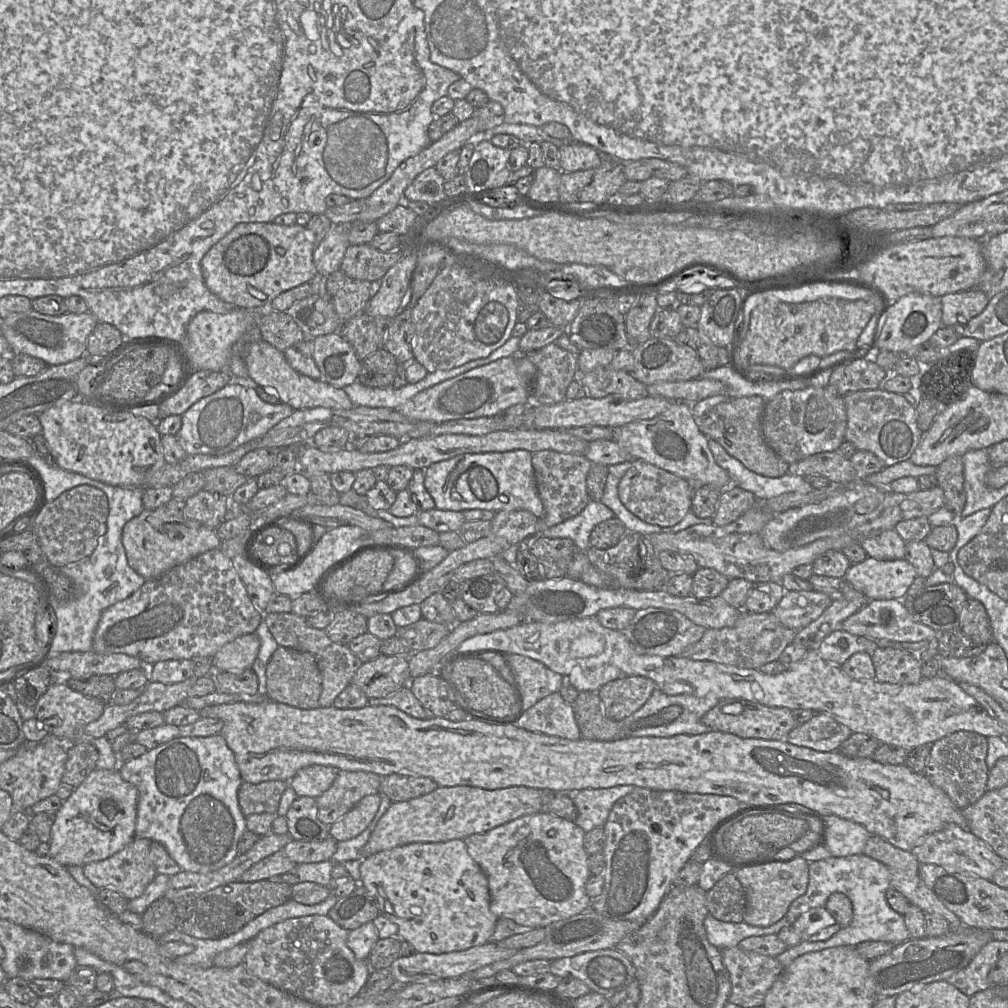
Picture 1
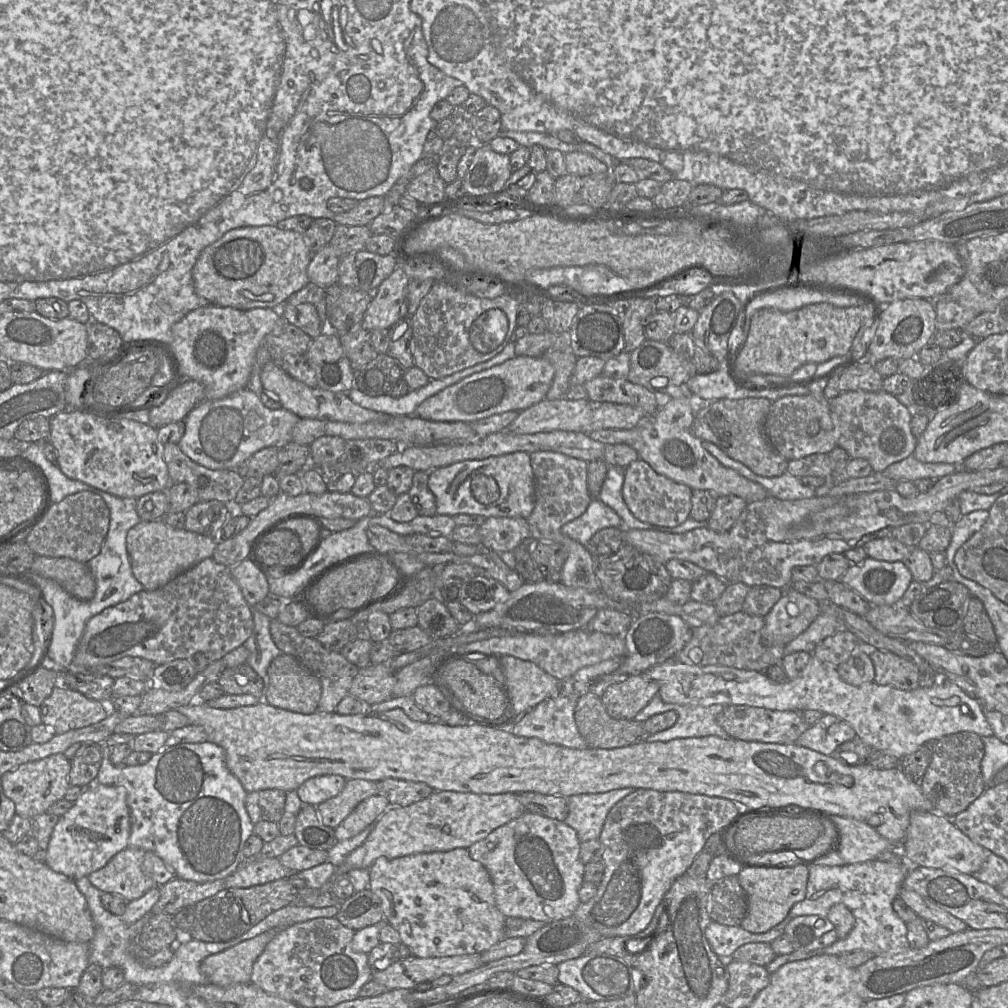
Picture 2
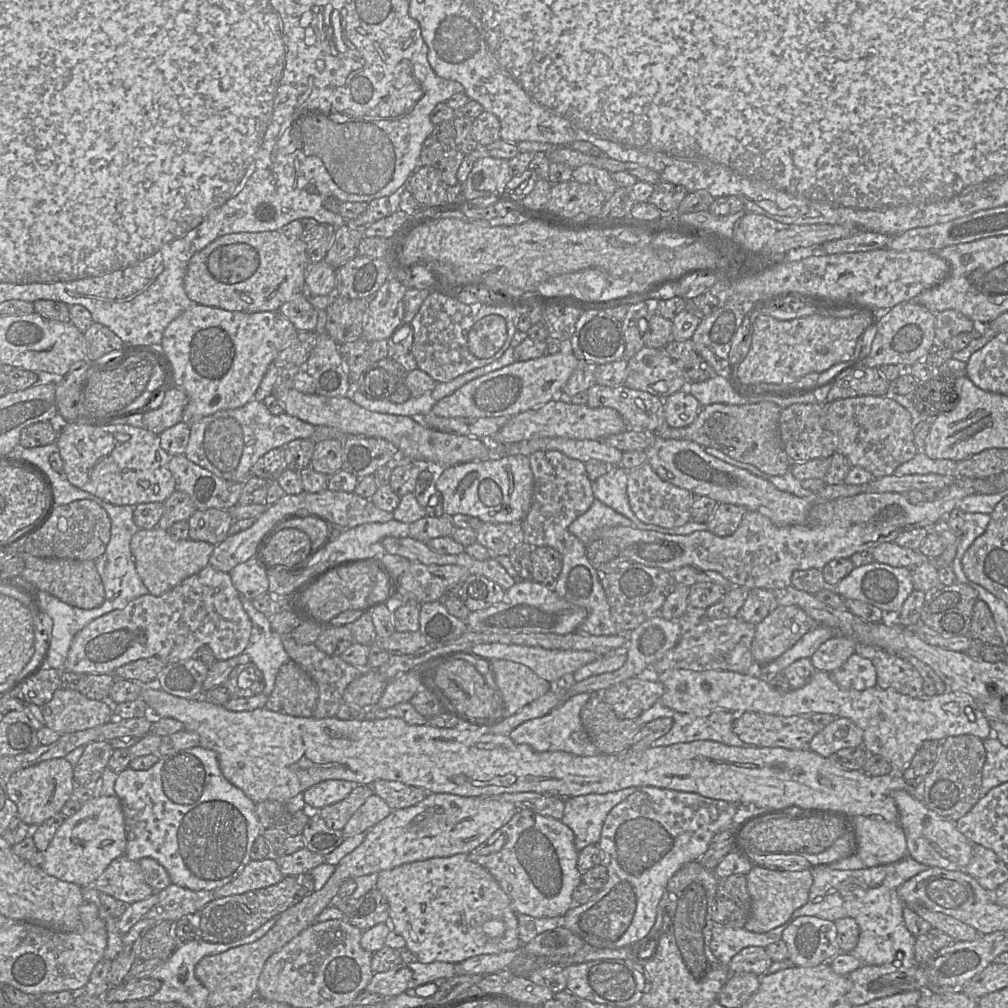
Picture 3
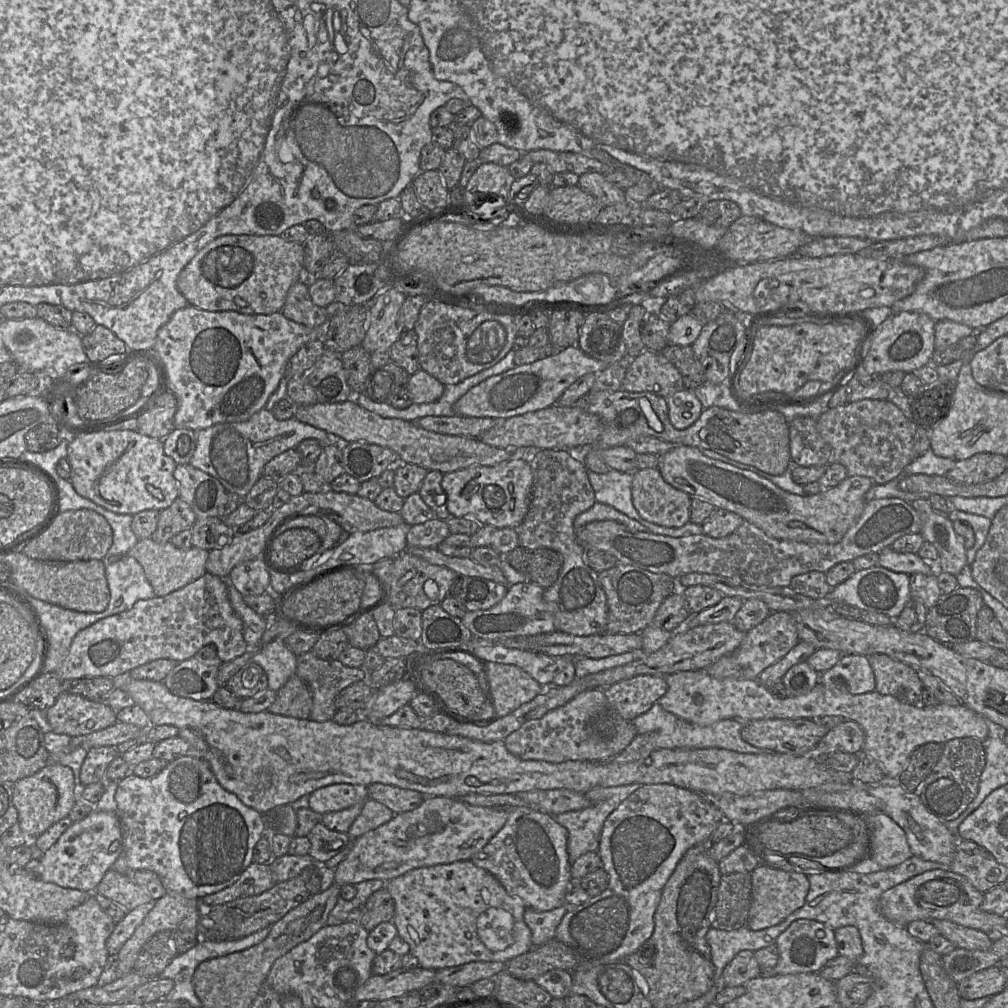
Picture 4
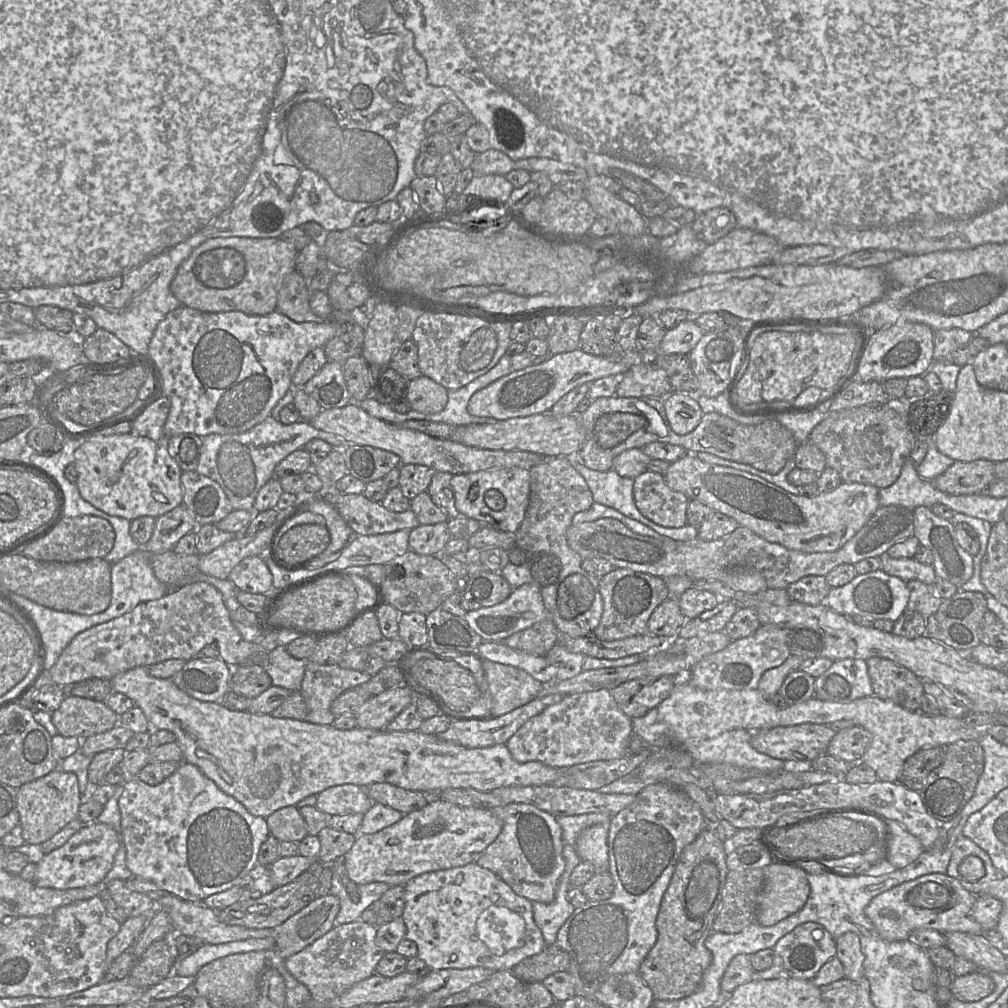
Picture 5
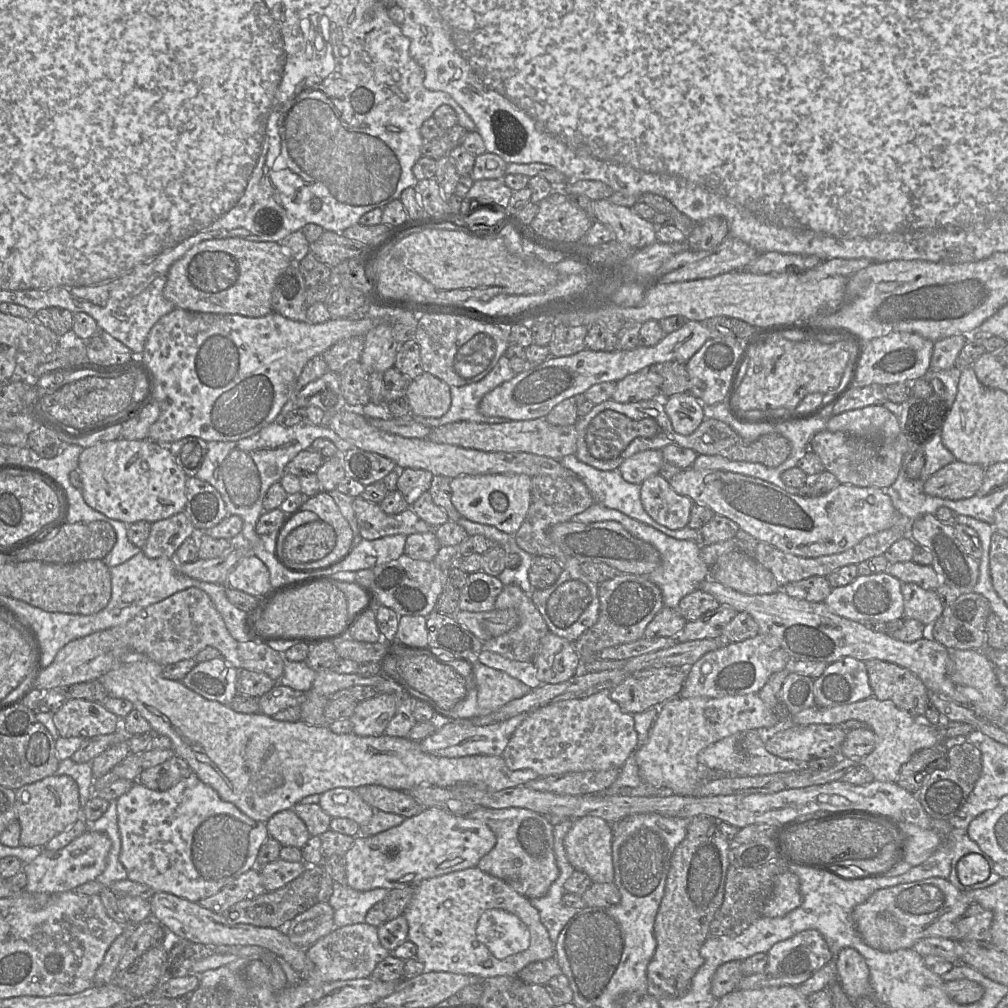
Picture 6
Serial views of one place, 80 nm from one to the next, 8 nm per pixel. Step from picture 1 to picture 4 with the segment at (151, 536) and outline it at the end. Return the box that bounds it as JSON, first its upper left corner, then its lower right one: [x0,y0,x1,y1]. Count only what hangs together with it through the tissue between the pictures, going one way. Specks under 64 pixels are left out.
[130,538,209,597]

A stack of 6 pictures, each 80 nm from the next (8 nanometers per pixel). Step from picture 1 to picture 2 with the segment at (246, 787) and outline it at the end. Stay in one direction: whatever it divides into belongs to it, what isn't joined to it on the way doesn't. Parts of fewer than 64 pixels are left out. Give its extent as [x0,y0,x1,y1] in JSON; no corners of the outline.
[245,789,286,823]

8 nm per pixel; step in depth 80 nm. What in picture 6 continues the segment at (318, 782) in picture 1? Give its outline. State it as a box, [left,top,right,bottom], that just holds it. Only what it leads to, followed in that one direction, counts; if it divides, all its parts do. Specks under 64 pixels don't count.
[320,788,374,825]

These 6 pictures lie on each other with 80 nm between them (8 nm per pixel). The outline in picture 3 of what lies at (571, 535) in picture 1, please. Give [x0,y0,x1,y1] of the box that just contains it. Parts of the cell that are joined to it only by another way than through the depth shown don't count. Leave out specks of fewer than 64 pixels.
[569,499,634,546]

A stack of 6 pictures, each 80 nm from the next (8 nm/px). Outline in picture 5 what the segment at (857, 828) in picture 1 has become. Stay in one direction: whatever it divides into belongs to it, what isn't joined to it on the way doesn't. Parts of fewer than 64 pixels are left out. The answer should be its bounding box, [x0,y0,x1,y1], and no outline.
[884,820,924,868]

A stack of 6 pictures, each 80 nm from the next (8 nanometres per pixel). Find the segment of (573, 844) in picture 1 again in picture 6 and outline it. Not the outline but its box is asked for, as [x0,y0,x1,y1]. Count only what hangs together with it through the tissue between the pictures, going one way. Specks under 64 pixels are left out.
[466,807,559,899]

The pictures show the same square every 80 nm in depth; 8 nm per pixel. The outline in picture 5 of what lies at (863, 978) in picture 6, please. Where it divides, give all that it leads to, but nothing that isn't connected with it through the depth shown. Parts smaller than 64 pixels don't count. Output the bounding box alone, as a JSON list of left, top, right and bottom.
[836,932,864,982]

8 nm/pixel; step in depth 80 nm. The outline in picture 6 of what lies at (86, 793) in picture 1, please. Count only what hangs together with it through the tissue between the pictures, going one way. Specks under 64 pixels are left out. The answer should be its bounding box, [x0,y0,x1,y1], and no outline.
[23,828,110,895]

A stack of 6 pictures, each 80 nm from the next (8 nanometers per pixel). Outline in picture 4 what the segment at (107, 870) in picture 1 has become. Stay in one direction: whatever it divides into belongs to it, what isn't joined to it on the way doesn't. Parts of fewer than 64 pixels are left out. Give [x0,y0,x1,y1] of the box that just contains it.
[95,868,154,912]

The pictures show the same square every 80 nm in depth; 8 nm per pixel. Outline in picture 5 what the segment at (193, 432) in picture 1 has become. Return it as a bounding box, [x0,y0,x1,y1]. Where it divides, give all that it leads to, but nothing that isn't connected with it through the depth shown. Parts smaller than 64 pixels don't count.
[196,416,347,511]

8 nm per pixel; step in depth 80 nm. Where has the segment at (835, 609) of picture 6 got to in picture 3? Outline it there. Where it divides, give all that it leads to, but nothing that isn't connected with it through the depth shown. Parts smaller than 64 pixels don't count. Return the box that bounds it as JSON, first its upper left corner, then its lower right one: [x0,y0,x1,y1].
[834,561,914,617]

